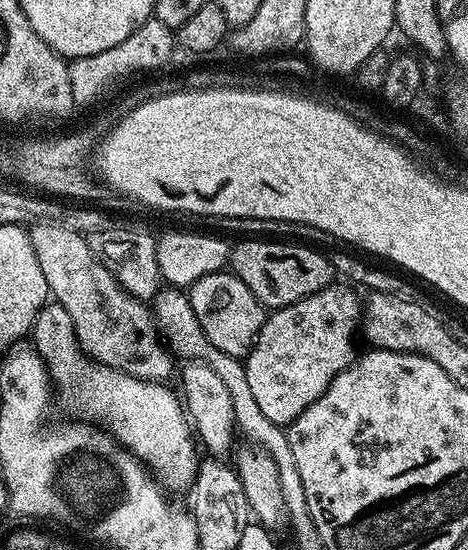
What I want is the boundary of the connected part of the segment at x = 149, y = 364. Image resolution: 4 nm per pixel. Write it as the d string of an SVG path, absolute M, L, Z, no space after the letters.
M45 221L39 222L31 235L49 294L69 312L80 348L100 364L120 369L131 377L144 381L169 380L175 360L160 340L153 310L147 302L118 285L115 273L88 245L87 236Z

